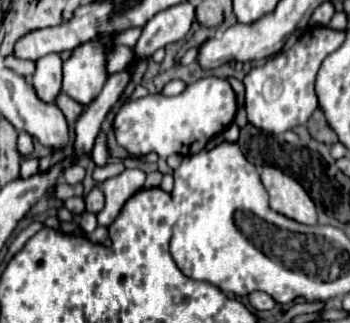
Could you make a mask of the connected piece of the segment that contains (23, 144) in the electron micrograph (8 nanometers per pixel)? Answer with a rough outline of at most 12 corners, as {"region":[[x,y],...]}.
{"region":[[19,132],[17,150],[23,156],[33,152],[33,138]]}

